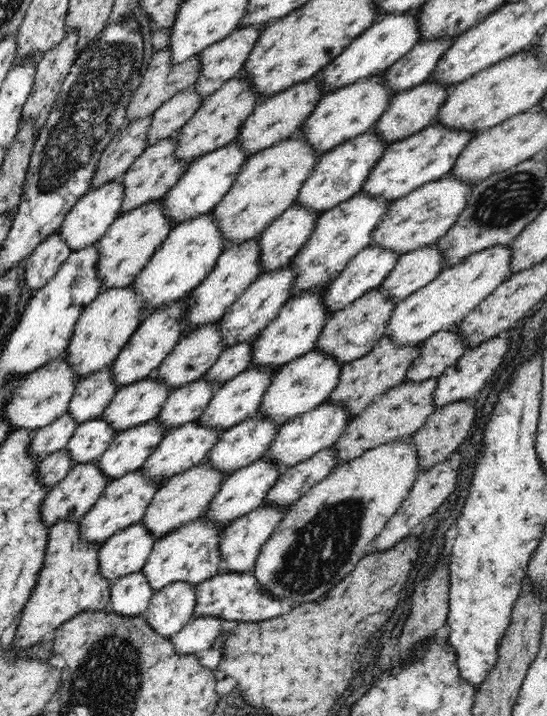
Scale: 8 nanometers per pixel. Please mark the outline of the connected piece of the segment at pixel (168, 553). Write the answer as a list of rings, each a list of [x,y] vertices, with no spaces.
[[[203,514],[158,538],[142,568],[154,592],[175,580],[186,580],[198,585],[220,573],[223,565],[220,542],[226,527],[222,523],[210,521]]]

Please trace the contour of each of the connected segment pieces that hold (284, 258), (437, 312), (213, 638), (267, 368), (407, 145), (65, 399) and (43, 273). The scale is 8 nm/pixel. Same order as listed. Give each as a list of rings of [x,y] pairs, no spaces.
[[[294,204],[260,234],[264,271],[288,266],[314,233],[320,212]]]
[[[512,244],[495,245],[445,268],[436,280],[432,280],[424,288],[409,294],[396,304],[387,325],[387,334],[400,345],[420,344],[439,330],[448,330],[457,326],[514,273],[512,259]]]
[[[214,615],[194,617],[182,630],[171,637],[178,653],[196,653],[210,649],[225,636],[222,619]]]
[[[272,365],[250,366],[234,378],[220,384],[214,398],[208,402],[208,406],[200,414],[200,418],[198,418],[200,423],[208,426],[214,425],[214,427],[220,427],[220,430],[226,430],[242,422],[245,418],[258,413],[260,406],[262,406],[262,398],[272,384],[272,378],[276,376],[277,371],[278,368]]]
[[[436,122],[412,136],[394,141],[386,148],[380,162],[374,166],[368,180],[364,182],[365,186],[362,191],[365,194],[386,198],[389,202],[394,202],[417,190],[424,183],[448,175],[460,154],[466,150],[466,146],[474,140],[477,133],[468,129],[448,127],[444,123]]]
[[[67,354],[53,358],[50,362],[39,366],[34,372],[28,373],[20,382],[8,406],[4,408],[4,417],[12,423],[12,428],[24,427],[31,431],[42,428],[68,412],[78,380],[80,380],[78,373],[70,365]]]
[[[61,232],[45,238],[25,260],[24,282],[32,291],[44,286],[73,252]]]

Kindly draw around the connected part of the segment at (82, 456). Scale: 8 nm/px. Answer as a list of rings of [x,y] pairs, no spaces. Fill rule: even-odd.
[[[104,417],[82,422],[66,446],[72,455],[73,465],[98,461],[117,433],[114,425]]]

